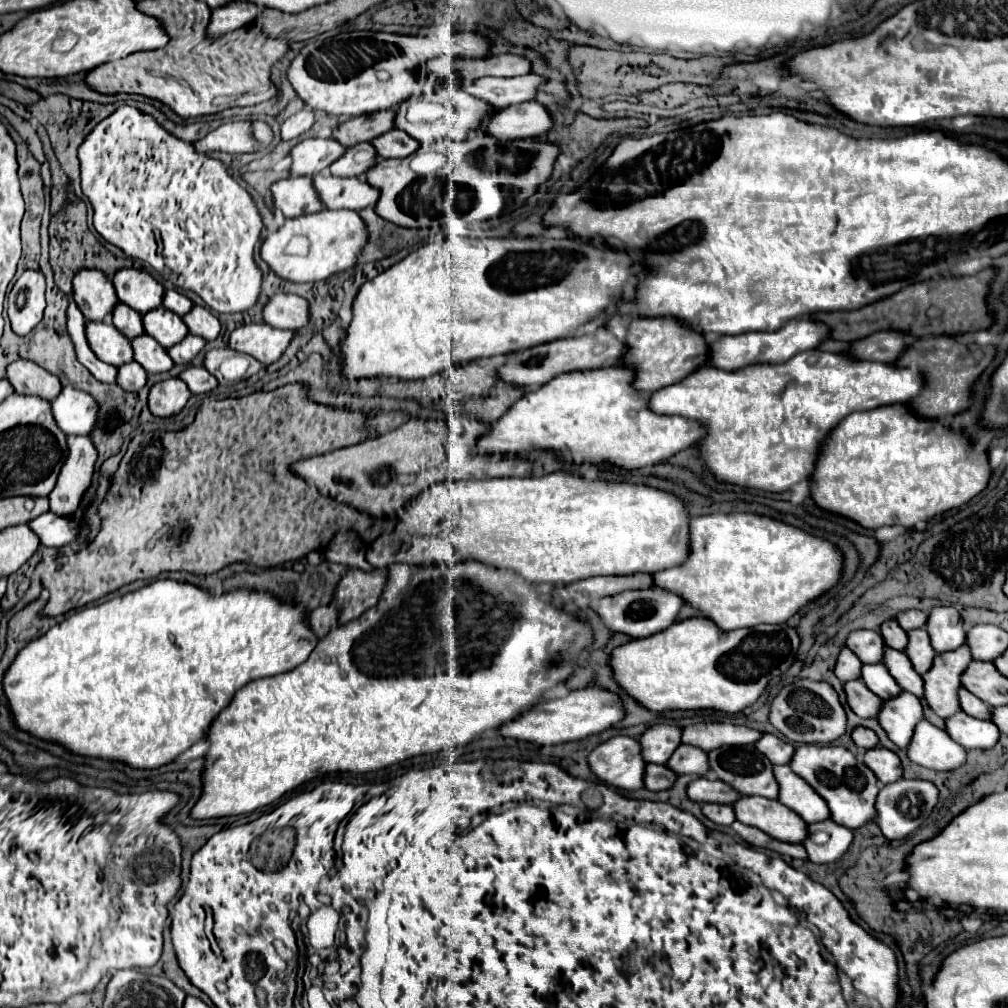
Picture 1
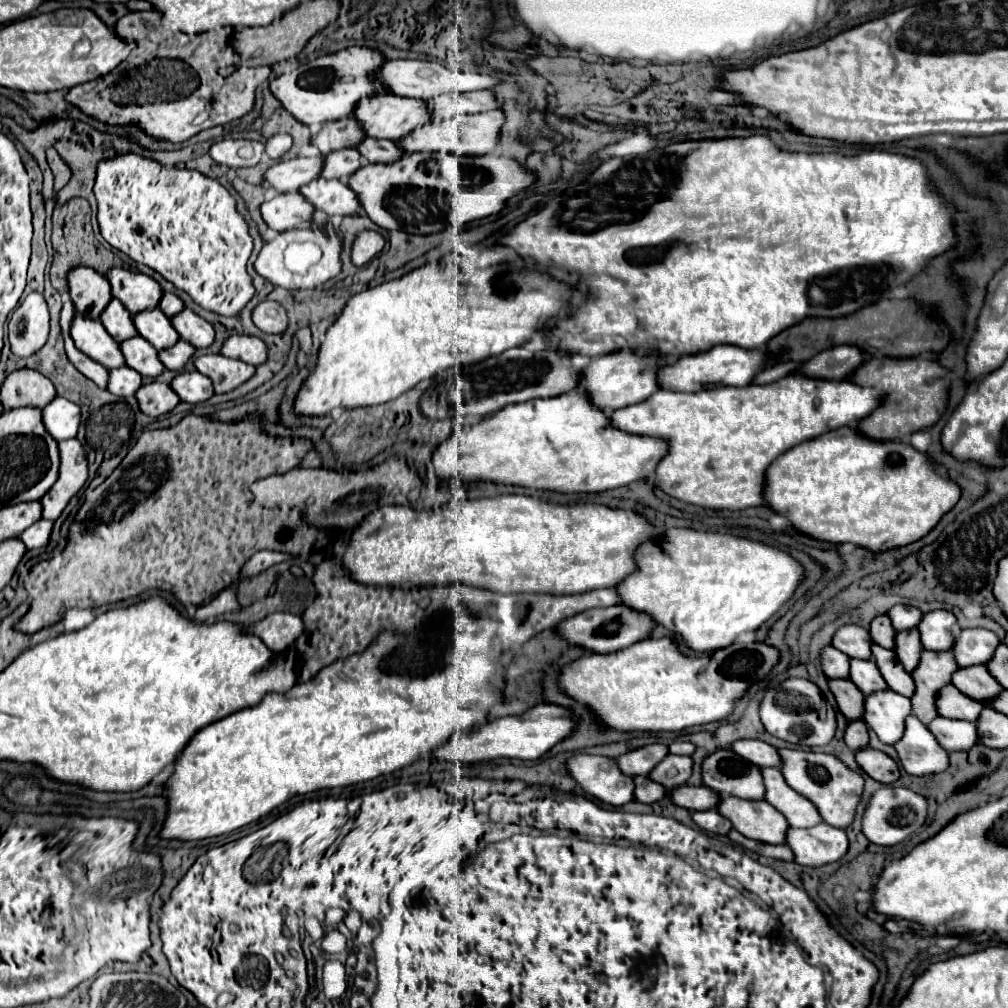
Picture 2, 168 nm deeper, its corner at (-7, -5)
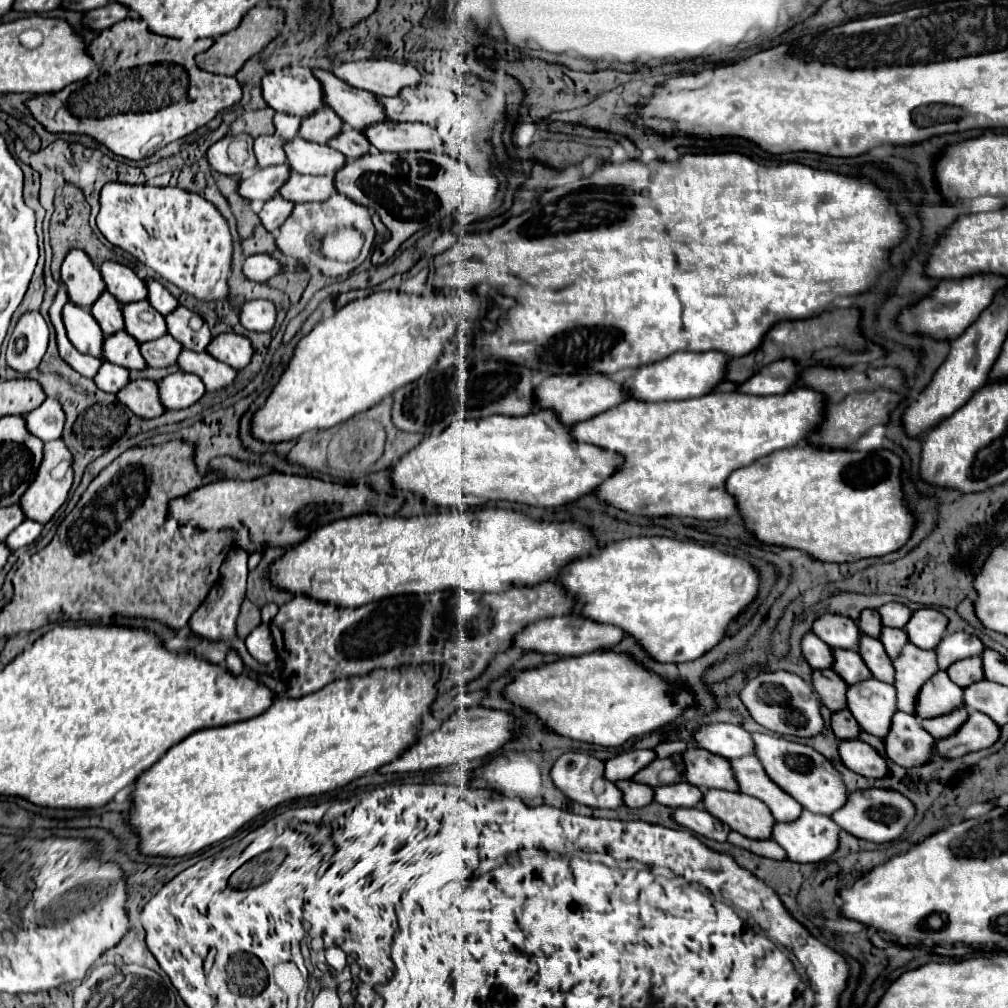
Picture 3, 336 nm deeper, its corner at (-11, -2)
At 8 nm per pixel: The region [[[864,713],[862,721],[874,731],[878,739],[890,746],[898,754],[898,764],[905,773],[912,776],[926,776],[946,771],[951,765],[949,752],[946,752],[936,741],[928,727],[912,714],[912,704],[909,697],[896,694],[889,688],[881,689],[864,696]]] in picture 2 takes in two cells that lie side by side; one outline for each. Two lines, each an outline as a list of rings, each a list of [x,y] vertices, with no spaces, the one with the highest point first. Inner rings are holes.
[[[889,688],[864,696],[862,721],[874,731],[878,739],[890,746],[904,735],[904,721],[912,714],[909,697],[896,694]]]
[[[914,714],[906,717],[904,735],[893,746],[901,770],[912,776],[941,773],[951,765],[949,752],[941,747],[928,727]]]

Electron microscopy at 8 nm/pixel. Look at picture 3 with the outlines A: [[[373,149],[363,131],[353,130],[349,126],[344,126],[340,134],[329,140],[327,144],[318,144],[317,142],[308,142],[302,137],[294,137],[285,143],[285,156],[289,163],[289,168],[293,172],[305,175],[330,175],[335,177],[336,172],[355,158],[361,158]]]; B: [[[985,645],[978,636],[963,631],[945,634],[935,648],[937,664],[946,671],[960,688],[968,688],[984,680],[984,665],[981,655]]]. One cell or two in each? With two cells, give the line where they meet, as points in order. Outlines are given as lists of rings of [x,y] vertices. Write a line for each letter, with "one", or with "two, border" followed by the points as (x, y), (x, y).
A: two, border (327, 142), (337, 150), (347, 160)
B: two, border (980, 656), (974, 655), (958, 659), (945, 670)

